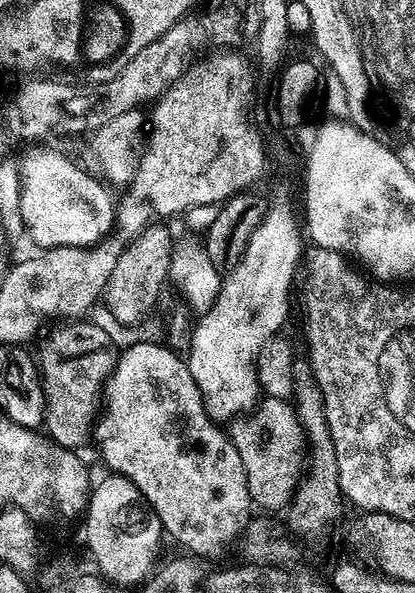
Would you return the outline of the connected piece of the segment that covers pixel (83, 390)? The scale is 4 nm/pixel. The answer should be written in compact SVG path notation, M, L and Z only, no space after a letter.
M66 322L55 327L58 329L43 342L42 353L37 353L36 356L36 363L42 373L42 389L46 394L45 431L50 439L71 450L81 449L81 444L86 444L89 440L91 443L104 408L106 380L114 373L120 355L119 349L114 349L113 338L100 325L84 323L86 322Z

